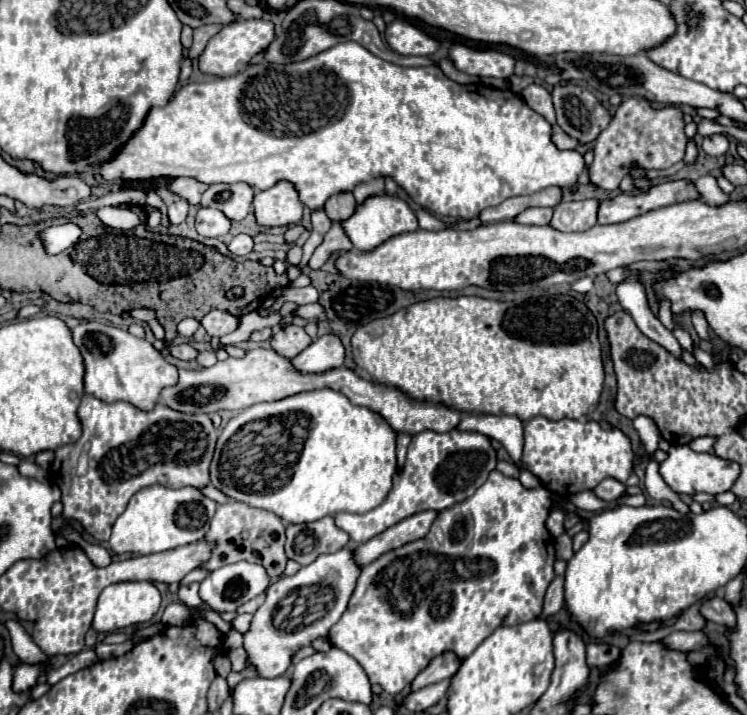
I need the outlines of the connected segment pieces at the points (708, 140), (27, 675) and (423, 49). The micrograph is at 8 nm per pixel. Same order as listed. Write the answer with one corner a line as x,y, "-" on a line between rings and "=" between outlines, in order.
711,135
703,139
703,151
711,157
725,155
727,149
729,149
729,139
725,135
=
23,663
19,667
15,667
15,673
13,673
13,689
19,689
19,691
29,691
35,687
37,683
37,677
43,673
45,665
29,665
29,663
=
395,19
391,25
387,25
385,41
393,51
401,55
433,55
439,47
435,39
405,19

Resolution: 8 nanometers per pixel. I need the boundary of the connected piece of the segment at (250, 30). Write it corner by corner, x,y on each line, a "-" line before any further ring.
241,19
237,23
225,25
205,47
203,55
199,57
199,69
205,75
213,77
231,77
247,67
247,63
261,51
269,47
269,43
275,39
275,25
271,21
263,19

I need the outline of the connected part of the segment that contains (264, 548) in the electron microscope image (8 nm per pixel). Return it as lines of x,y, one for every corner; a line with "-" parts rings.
229,501
223,505
217,505
217,511
211,519
211,527
205,533
203,541
211,543
211,557
201,563
201,569
207,571
215,571
223,565
229,563
237,563
237,561
249,561
249,563
257,563
263,565
267,575
271,579
279,579
285,571
285,523
279,521
279,517
271,517
271,513
263,513
261,509
251,509
249,505
237,503
237,501

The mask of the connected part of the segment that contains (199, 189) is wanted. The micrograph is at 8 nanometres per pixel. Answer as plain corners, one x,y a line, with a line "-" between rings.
177,177
171,181
169,189
173,193
177,193
179,197
187,199
191,205
197,205
201,201
201,195
209,189
209,185
197,181
197,179
191,179
191,177

